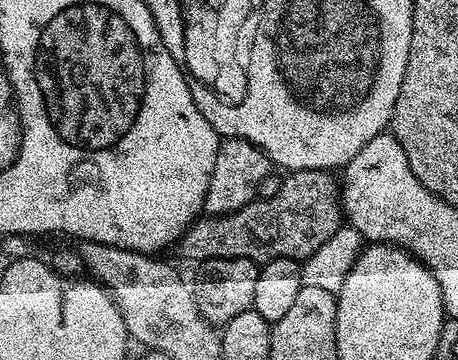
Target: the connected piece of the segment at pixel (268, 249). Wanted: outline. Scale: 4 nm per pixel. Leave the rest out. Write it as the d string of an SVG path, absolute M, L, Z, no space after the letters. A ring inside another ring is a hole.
M293 171L273 197L258 197L228 215L200 217L177 240L183 259L252 259L262 265L274 259L308 259L337 233L344 222L341 183L331 171Z

